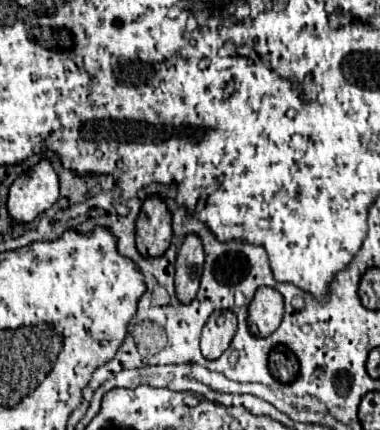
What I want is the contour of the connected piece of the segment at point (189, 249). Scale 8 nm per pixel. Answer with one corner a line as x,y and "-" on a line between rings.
190,234
182,240
182,246
176,256
176,298
182,304
190,304
200,286
200,276
202,276
202,266
204,266
204,250
202,242
198,236

